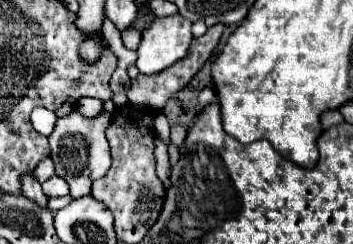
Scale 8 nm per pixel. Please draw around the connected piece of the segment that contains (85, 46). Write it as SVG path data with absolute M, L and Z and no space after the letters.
M83 42L81 44L81 56L83 56L83 60L93 62L93 60L99 58L99 54L101 54L101 48L95 42Z

